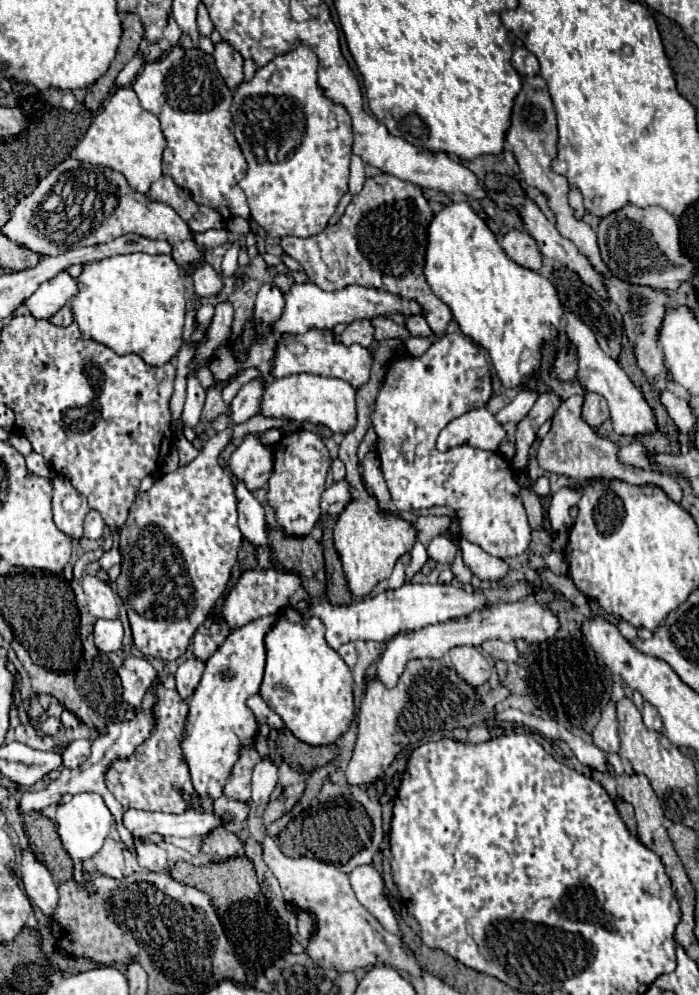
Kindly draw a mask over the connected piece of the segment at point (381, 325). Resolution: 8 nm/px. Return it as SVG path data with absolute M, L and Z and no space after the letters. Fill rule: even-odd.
M375 316L375 318L371 318L371 324L373 324L373 328L375 328L375 340L383 340L383 336L399 336L401 340L407 340L407 338L409 338L407 328L395 324L395 322L389 320L389 318Z

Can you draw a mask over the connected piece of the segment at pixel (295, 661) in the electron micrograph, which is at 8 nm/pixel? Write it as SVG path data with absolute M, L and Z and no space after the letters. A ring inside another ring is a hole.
M299 602L297 608L287 606L275 628L267 632L267 666L259 694L301 742L329 746L347 732L355 718L353 678L343 658L327 646L323 622L319 618L301 618L299 610L305 606L307 602Z

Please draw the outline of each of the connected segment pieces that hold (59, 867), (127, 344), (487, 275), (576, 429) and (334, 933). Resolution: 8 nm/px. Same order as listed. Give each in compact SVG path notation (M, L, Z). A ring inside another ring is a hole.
M41 812L25 814L23 822L25 822L25 834L29 838L31 848L41 856L55 884L61 884L73 878L73 864L61 846L55 824L49 818L45 818Z
M143 252L113 256L99 262L91 262L83 266L79 282L79 294L71 300L73 318L79 324L79 330L85 340L95 340L115 354L137 354L151 366L167 364L183 344L183 320L185 320L185 280L181 278L179 266L171 256L159 254L149 256Z
M453 202L445 210L435 214L431 228L427 230L427 264L425 278L431 290L451 308L453 318L459 322L463 334L481 344L505 388L517 388L529 380L529 376L541 366L541 346L547 340L557 338L561 332L561 316L565 312L555 286L539 272L527 270L515 264L503 248L497 244L487 224L471 210L467 202Z
M571 396L571 398L563 400L557 414L553 416L553 426L551 426L549 434L543 438L543 442L539 446L539 452L537 452L539 466L545 472L567 476L573 482L581 482L581 480L589 480L589 478L615 478L615 480L623 480L623 482L637 484L637 486L639 484L655 484L655 486L661 486L671 500L681 502L683 492L669 472L641 470L641 468L625 466L619 462L619 446L613 440L599 438L595 434L595 430L587 422L581 420L583 402L585 402L583 396Z
M263 758L261 762L255 764L253 768L253 782L251 782L251 800L255 800L255 812L249 812L249 828L255 838L263 846L263 860L269 866L269 870L275 874L279 880L283 900L313 914L317 920L315 936L309 942L307 954L315 964L321 968L333 968L337 972L353 972L357 968L367 968L367 966L391 966L397 970L405 970L413 976L421 974L421 968L413 956L413 952L401 942L399 936L389 934L373 914L367 912L365 906L359 904L355 898L349 876L341 872L333 864L319 862L317 858L287 858L277 842L265 834L263 822L261 822L261 812L267 806L267 796L271 794L271 788L277 784L277 764L271 758Z

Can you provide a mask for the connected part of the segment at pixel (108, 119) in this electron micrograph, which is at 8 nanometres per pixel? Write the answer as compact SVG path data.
M123 86L113 90L111 98L103 104L101 112L95 116L83 140L75 146L73 154L81 162L107 166L111 170L121 172L135 192L147 194L151 184L163 176L161 160L165 146L167 140L163 136L159 118L141 108L137 94L131 86Z

